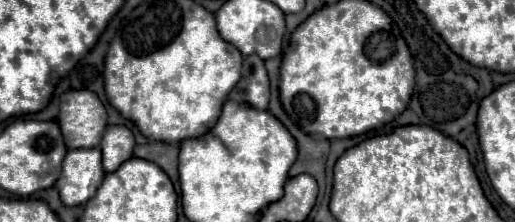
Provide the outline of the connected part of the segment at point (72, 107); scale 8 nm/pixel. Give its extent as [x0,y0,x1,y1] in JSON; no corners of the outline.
[58,89,106,149]

